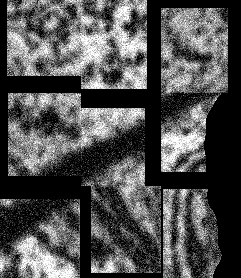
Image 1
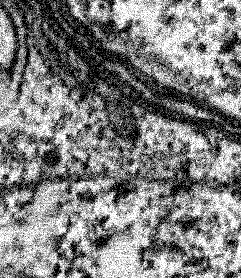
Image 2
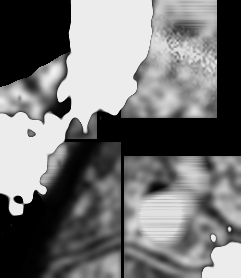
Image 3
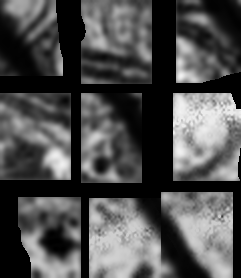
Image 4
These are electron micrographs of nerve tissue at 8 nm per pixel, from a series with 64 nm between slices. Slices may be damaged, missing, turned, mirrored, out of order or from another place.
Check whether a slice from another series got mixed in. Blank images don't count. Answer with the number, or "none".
none

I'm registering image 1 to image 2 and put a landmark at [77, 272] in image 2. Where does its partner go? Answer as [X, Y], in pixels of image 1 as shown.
[136, 47]

